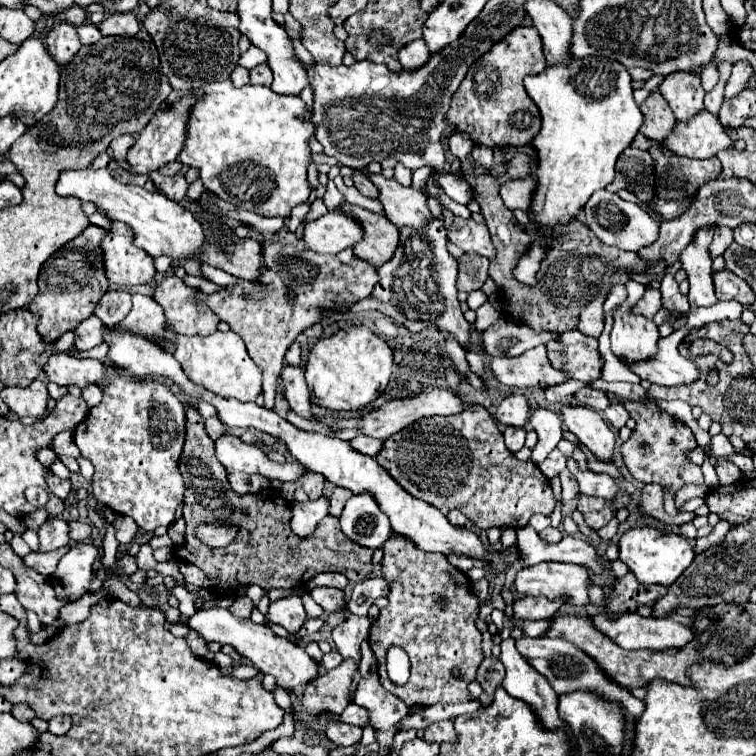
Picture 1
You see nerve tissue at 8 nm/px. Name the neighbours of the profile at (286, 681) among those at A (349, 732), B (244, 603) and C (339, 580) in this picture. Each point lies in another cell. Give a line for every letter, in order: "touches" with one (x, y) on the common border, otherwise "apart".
A: apart
B: touches (237, 616)
C: apart

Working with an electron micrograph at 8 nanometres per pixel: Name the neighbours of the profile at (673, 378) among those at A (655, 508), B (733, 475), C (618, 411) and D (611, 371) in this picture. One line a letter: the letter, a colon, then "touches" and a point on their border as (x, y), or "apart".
A: apart
B: apart
C: apart
D: touches (632, 371)

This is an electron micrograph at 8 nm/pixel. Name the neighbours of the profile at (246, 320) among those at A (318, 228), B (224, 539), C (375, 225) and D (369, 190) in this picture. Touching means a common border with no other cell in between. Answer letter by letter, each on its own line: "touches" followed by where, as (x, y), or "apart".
A: touches (318, 252)
B: apart
C: touches (366, 262)
D: apart

